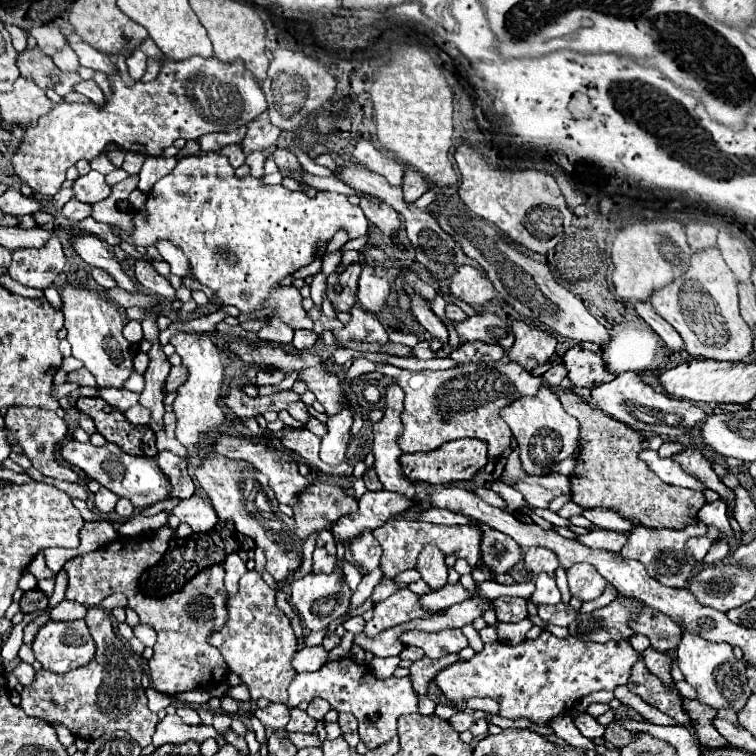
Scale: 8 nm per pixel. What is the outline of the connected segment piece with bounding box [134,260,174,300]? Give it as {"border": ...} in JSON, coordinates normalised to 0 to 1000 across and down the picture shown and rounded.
{"border":[[[180,344],[177,362],[180,362],[180,370],[183,370],[193,384],[198,384],[201,389],[209,389],[209,392],[214,392],[214,394],[230,397],[230,381],[228,381],[228,376],[204,357],[201,347]]]}

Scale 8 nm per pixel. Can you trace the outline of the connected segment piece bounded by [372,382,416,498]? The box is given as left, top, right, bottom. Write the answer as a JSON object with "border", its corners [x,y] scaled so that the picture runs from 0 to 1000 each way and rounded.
{"border":[[[519,505],[511,513],[508,553],[492,565],[492,599],[496,604],[495,620],[503,638],[508,640],[508,648],[519,648],[545,659],[550,656],[550,646],[542,635],[532,630],[532,619],[526,611],[532,601],[526,590],[526,577],[532,569],[532,558],[529,558],[532,532],[534,532],[534,519],[524,505]]]}

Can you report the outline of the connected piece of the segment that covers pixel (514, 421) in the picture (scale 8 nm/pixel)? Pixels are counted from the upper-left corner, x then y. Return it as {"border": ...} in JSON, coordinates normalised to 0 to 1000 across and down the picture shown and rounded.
{"border":[[[722,508],[714,511],[714,516],[709,519],[709,524],[704,526],[685,526],[683,532],[672,534],[667,542],[661,542],[664,556],[675,563],[685,593],[688,593],[688,608],[690,608],[690,619],[696,627],[701,630],[717,630],[717,627],[728,627],[730,616],[751,603],[759,601],[762,587],[765,587],[765,556],[759,550],[754,550],[738,524],[733,521],[730,513],[725,513]]]}

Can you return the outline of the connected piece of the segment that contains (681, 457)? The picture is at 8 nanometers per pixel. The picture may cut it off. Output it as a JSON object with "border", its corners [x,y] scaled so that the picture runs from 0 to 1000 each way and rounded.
{"border":[[[907,593],[905,598],[894,601],[892,603],[894,611],[899,611],[905,616],[905,622],[910,622],[913,627],[918,627],[921,632],[926,632],[937,646],[942,646],[944,651],[950,651],[955,656],[955,661],[960,661],[963,672],[971,675],[971,651],[966,646],[960,646],[952,632],[947,630],[947,624],[942,622],[939,611],[923,598],[923,595],[915,595],[915,593]]]}

